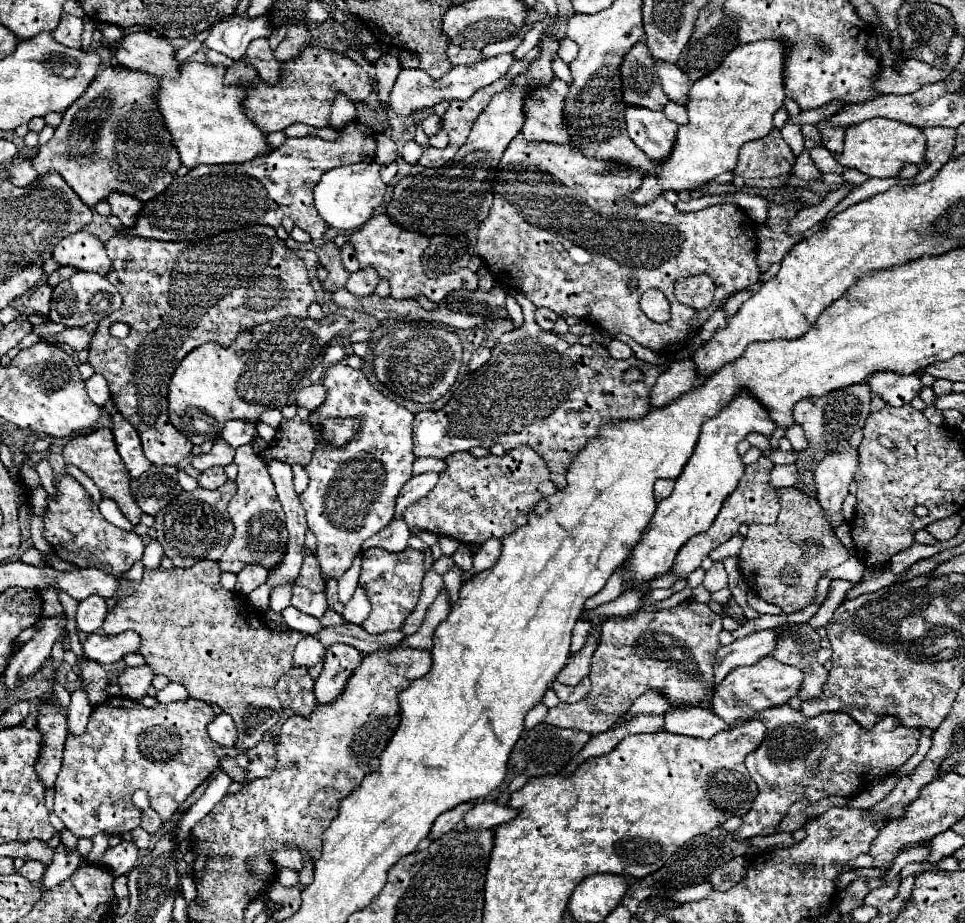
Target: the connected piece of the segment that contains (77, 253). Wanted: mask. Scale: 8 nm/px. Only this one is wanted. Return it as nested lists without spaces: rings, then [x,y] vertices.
[[[83,230],[63,238],[53,250],[53,260],[57,260],[61,266],[73,266],[75,270],[97,272],[103,276],[111,270],[103,242]]]

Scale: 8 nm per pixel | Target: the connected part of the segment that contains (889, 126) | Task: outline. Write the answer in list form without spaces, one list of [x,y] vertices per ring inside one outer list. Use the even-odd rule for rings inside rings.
[[[871,118],[857,126],[849,126],[845,130],[843,152],[835,152],[833,158],[841,166],[855,168],[867,176],[877,176],[877,178],[897,176],[903,164],[925,162],[925,134],[911,124],[903,124],[889,118]]]

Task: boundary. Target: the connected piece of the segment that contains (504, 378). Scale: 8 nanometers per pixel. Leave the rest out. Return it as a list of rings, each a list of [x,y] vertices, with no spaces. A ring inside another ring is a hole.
[[[509,290],[509,294],[523,308],[525,324],[499,338],[499,342],[491,348],[489,362],[477,368],[475,372],[467,374],[459,384],[457,392],[453,392],[451,400],[441,410],[423,410],[415,414],[413,452],[415,456],[433,456],[443,460],[449,454],[471,450],[475,446],[491,448],[495,442],[501,444],[505,450],[529,446],[545,460],[551,472],[551,482],[555,482],[557,488],[565,488],[569,466],[573,464],[577,454],[587,446],[587,442],[599,434],[603,426],[619,420],[637,420],[647,414],[649,390],[653,388],[657,376],[669,368],[669,360],[663,366],[653,366],[639,362],[635,356],[627,360],[615,360],[601,344],[567,344],[565,340],[561,340],[561,336],[539,328],[533,316],[535,306],[519,290]],[[629,368],[639,368],[643,372],[643,378],[631,384],[623,382],[623,374]]]

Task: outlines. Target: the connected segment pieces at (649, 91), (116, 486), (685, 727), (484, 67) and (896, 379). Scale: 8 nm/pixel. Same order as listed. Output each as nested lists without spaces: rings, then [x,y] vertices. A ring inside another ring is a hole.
[[[643,42],[633,46],[633,50],[625,56],[625,62],[621,64],[621,80],[627,104],[663,110],[669,102],[661,90],[657,72],[653,70],[653,56]]]
[[[101,428],[93,434],[87,434],[87,436],[75,436],[63,449],[62,453],[64,460],[67,464],[72,464],[83,471],[95,484],[97,488],[101,490],[101,494],[105,498],[111,498],[113,502],[117,502],[119,510],[125,514],[125,518],[131,522],[131,524],[139,524],[139,518],[141,518],[141,510],[139,510],[139,504],[135,502],[131,490],[129,490],[129,472],[125,470],[125,464],[121,462],[121,456],[117,454],[117,448],[115,448],[115,438],[113,438],[113,432],[107,430],[107,428]]]
[[[671,708],[665,712],[663,730],[671,734],[685,734],[695,738],[711,738],[713,734],[725,730],[725,722],[717,718],[711,710],[701,708]]]
[[[499,54],[499,56],[493,56],[493,58],[487,58],[487,60],[481,60],[481,62],[475,62],[473,66],[455,66],[451,72],[447,72],[441,80],[433,80],[429,78],[429,74],[425,70],[411,70],[411,68],[405,68],[399,72],[397,80],[395,80],[395,86],[389,94],[389,104],[391,108],[397,112],[397,114],[411,114],[415,110],[421,110],[421,108],[427,108],[427,106],[435,106],[437,102],[441,100],[467,100],[471,98],[471,94],[475,94],[475,90],[483,88],[483,86],[489,86],[491,82],[495,82],[497,78],[505,76],[507,70],[515,64],[515,56],[513,54]]]
[[[877,372],[867,378],[873,396],[879,396],[889,406],[909,404],[919,396],[923,384],[917,374],[897,374],[897,372]]]

